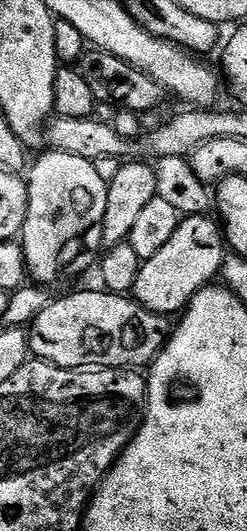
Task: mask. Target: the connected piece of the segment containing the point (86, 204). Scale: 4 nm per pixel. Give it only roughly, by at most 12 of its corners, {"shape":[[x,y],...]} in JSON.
{"shape":[[55,150],[26,176],[28,276],[51,286],[102,252],[109,181]]}

